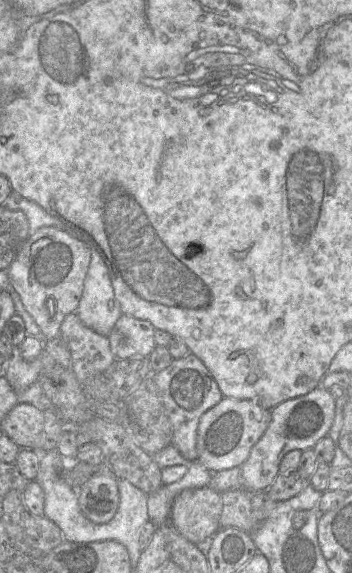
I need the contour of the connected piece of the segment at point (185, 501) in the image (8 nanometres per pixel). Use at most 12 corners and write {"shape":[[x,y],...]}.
{"shape":[[183,490],[170,522],[193,544],[220,527],[221,493]]}

